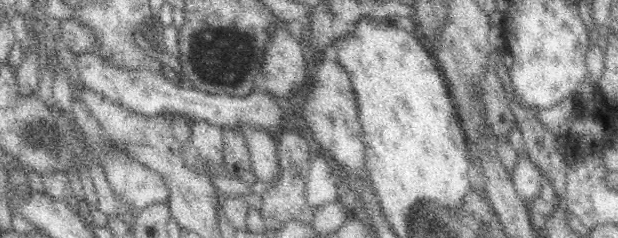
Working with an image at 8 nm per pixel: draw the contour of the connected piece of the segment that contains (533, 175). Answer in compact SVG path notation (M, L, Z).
M524 151L516 153L516 167L512 169L512 177L517 195L525 203L532 204L535 198L539 198L542 175Z

